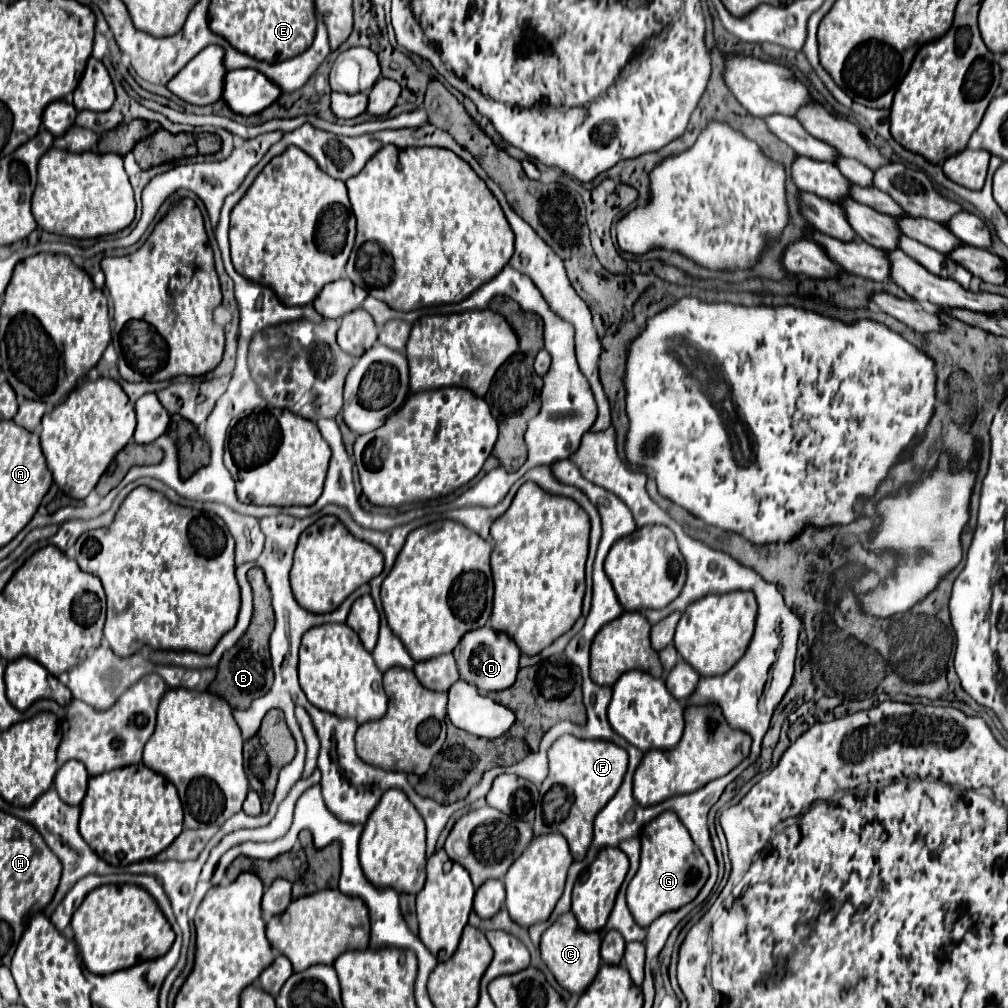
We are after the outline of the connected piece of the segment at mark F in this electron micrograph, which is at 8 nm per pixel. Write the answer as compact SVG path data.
M571 734L561 736L551 748L549 748L549 776L545 778L543 786L541 786L541 800L553 800L553 802L567 802L569 808L565 808L567 804L555 808L555 820L549 824L549 820L545 822L553 832L559 832L567 838L571 854L575 860L583 860L587 854L587 848L593 840L593 818L595 814L613 798L613 794L617 792L617 788L623 782L623 776L627 772L627 752L623 748L619 748L613 742L603 742L603 740L581 740L575 738Z

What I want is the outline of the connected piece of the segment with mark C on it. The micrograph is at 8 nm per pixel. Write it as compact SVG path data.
M571 912L561 914L555 920L555 924L551 924L551 928L545 930L545 934L541 936L541 960L551 970L551 974L559 982L559 986L563 986L571 994L583 994L585 988L593 982L593 978L599 970L599 964L601 964L599 948L601 948L601 934L599 932L581 932L581 928Z

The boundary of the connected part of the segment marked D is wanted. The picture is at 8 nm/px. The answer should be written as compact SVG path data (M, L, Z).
M491 626L477 628L475 632L465 634L465 638L459 642L459 646L453 650L453 656L457 660L457 668L461 674L461 680L477 686L483 692L491 690L505 690L513 686L519 670L519 648L507 634L495 632Z

